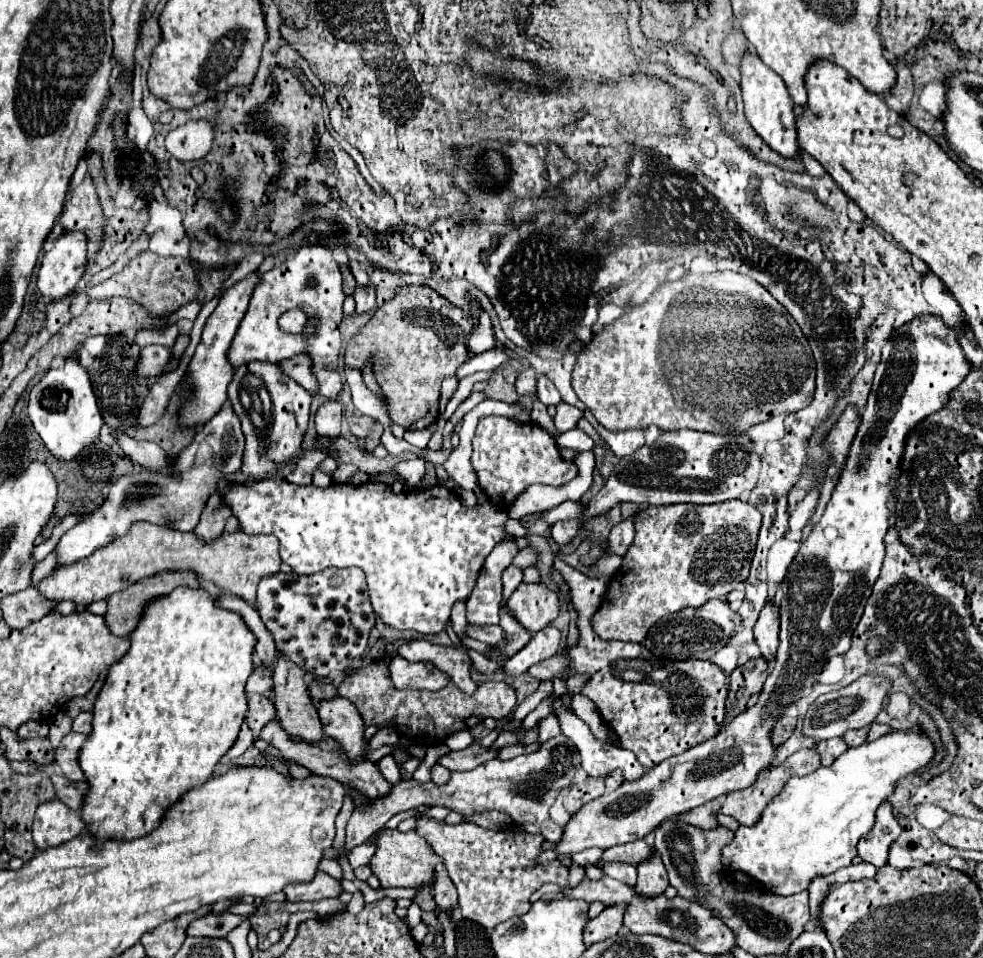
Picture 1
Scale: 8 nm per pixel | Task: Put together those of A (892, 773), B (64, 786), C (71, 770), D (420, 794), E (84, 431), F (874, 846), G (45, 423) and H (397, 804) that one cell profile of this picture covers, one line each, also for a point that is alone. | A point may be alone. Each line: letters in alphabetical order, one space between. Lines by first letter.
A
B
C
D H
E G
F

